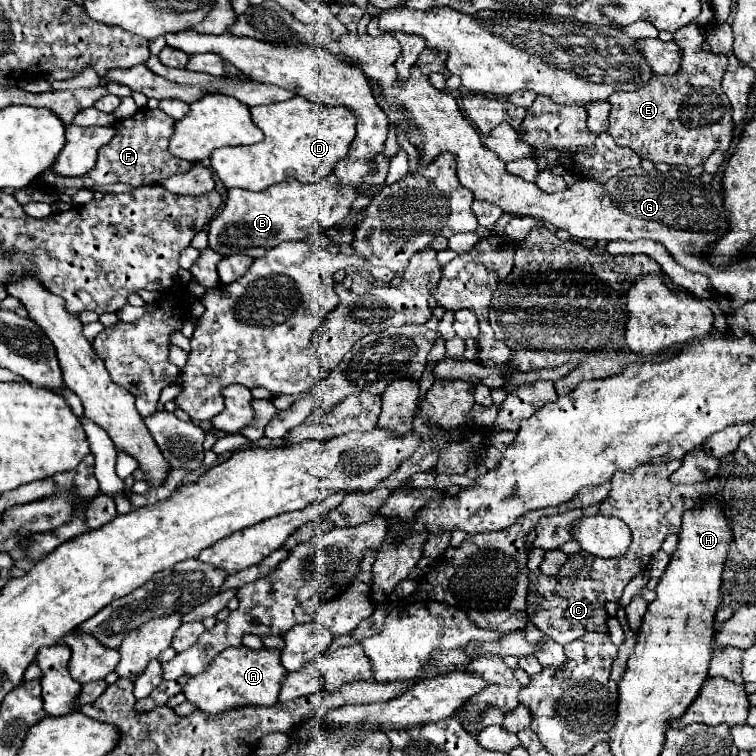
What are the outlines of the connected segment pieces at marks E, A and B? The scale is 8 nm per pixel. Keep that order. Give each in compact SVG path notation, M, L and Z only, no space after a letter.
M688 24L673 34L673 39L682 50L680 72L676 76L652 74L652 80L636 92L614 92L608 98L612 104L608 134L618 146L632 148L642 160L694 168L714 150L726 152L730 148L734 134L732 106L720 86L726 60L704 50L704 30L700 26Z
M246 646L228 648L228 650L220 652L220 656L216 656L216 660L208 668L208 672L192 676L182 692L184 692L186 700L196 706L196 710L216 716L216 714L228 712L232 708L276 704L284 674L288 674L288 672L280 664L278 650L262 648L258 652L258 650L250 650Z
M334 174L316 184L300 184L298 180L288 178L286 182L274 184L260 192L232 188L228 190L226 206L208 226L210 248L222 256L242 252L244 256L260 258L268 248L284 240L304 240L308 236L326 232L336 222L346 218L354 198L356 192L352 192L350 186L340 186Z

